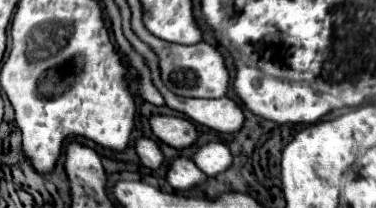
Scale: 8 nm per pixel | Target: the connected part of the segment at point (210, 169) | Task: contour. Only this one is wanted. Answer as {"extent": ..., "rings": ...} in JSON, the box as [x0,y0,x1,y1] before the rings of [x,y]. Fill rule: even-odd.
{"extent":[192,141,232,177],"rings":[[[210,141],[210,143],[204,143],[202,147],[196,149],[196,153],[192,155],[192,161],[208,177],[214,177],[232,165],[232,155],[224,143]]]}

